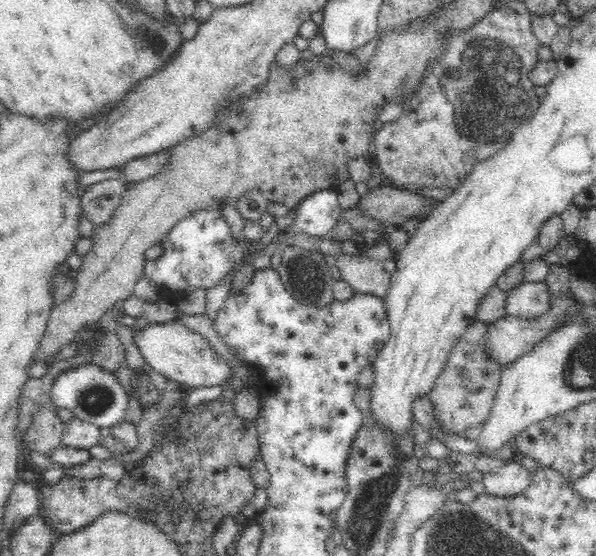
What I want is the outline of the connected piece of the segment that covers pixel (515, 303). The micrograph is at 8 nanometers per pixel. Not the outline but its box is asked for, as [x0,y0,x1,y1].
[506,281,552,319]

